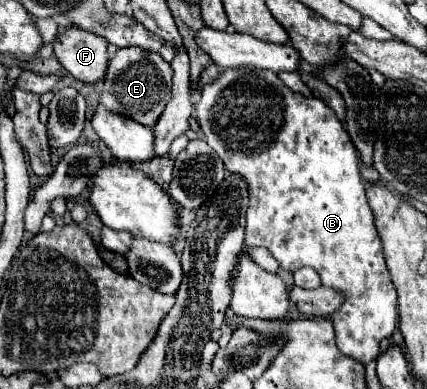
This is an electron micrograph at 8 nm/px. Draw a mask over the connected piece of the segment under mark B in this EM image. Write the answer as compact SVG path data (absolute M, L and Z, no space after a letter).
M241 67L241 69L223 69L219 73L219 77L211 79L209 83L203 85L201 99L195 105L195 117L199 121L199 127L201 127L203 135L205 135L205 141L221 157L223 165L227 167L227 171L235 173L235 175L241 175L241 179L247 183L249 209L247 209L247 225L245 225L245 243L249 247L267 247L273 253L273 257L279 261L279 265L283 269L291 271L291 273L297 271L299 267L313 267L319 273L321 283L325 287L333 287L333 289L345 293L343 307L337 313L331 315L333 325L335 325L335 335L337 335L337 347L341 349L341 353L353 357L355 361L361 361L363 365L367 365L369 361L377 359L377 355L379 355L379 341L383 337L391 337L393 331L395 331L395 325L397 325L397 291L395 291L395 285L393 285L391 275L389 275L387 265L385 265L383 245L381 245L379 233L377 233L377 229L373 225L373 211L369 209L369 203L367 203L365 185L363 185L361 171L359 171L357 151L355 151L347 131L343 129L343 123L333 113L333 109L329 109L317 97L305 97L301 93L293 93L285 83L281 83L281 79L275 73L269 73L269 69Z

